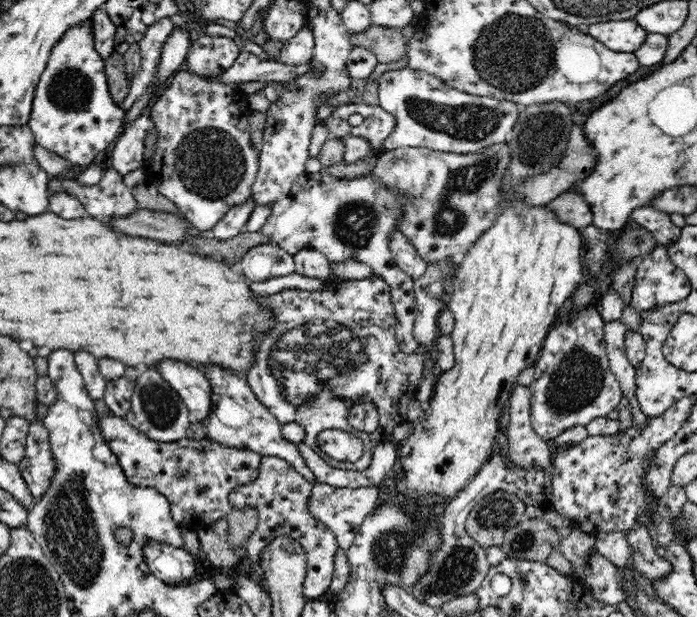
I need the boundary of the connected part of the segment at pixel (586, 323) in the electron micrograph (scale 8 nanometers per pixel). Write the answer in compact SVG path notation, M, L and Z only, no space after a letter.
M584 306L578 317L562 322L560 326L553 326L544 338L542 350L539 354L538 375L529 386L532 398L530 400L530 422L532 428L540 438L549 444L565 430L578 425L586 426L590 420L606 417L614 410L623 396L618 379L610 370L604 337L605 321L600 316L598 307Z

